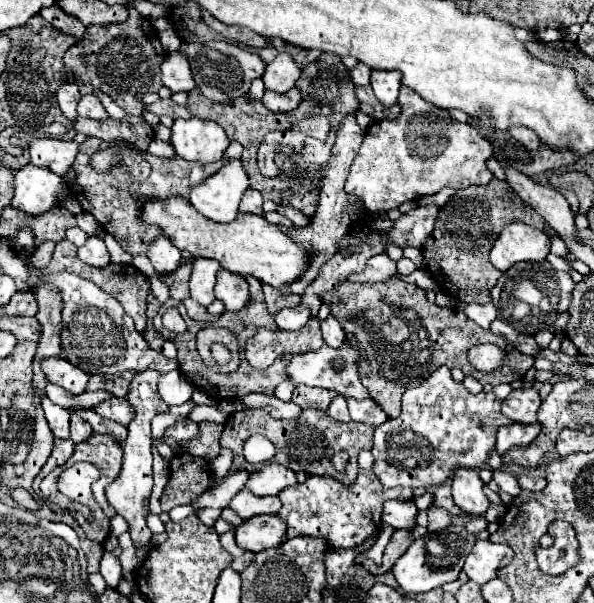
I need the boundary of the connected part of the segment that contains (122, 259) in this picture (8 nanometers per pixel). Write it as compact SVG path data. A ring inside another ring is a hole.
M99 230L95 235L105 242L106 247L110 252L112 263L132 264L132 256L129 253L123 251L121 246L117 243L117 241L115 241L112 235L104 230Z

